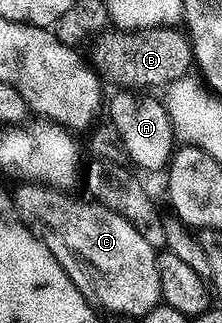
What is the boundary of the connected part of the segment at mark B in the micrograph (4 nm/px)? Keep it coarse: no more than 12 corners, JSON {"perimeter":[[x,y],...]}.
{"perimeter":[[175,25],[108,29],[93,67],[123,89],[166,88],[192,70]]}

